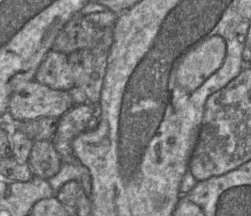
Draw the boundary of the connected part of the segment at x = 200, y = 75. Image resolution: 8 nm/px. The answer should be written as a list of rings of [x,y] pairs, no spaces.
[[[210,37],[182,60],[176,72],[177,84],[186,91],[196,90],[221,67],[225,54],[224,39]]]

